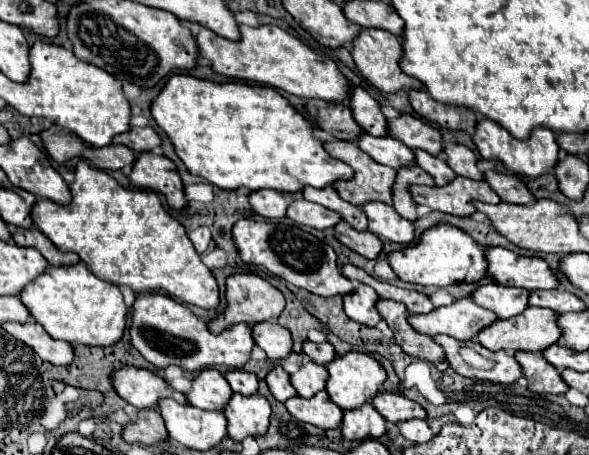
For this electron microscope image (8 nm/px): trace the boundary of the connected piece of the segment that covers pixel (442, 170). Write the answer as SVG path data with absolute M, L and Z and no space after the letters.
M415 150L415 162L417 162L417 166L421 166L425 172L429 172L435 178L437 186L447 186L447 182L451 182L451 178L457 176L449 168L449 164L445 162L445 158L431 156L431 154L423 152L423 150Z

